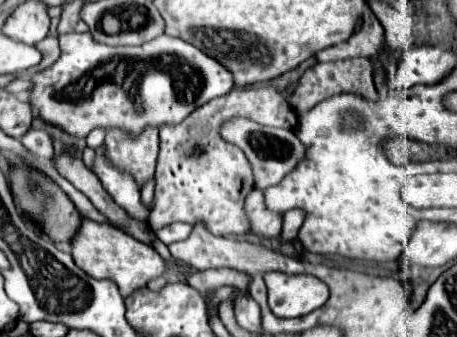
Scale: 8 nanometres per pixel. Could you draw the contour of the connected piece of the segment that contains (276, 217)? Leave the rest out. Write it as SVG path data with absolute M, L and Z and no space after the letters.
M254 188L250 196L246 198L246 216L250 216L250 224L254 228L254 234L276 238L282 232L284 214L272 212L264 202L264 190Z

